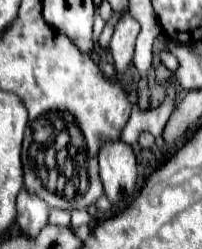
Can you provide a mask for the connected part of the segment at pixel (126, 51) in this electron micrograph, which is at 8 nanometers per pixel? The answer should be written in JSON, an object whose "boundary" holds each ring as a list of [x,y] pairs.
{"boundary":[[[122,17],[118,21],[112,41],[110,41],[110,51],[114,55],[114,65],[118,69],[118,75],[124,75],[132,61],[134,43],[136,43],[138,33],[140,33],[140,25],[136,25],[132,17]]]}

